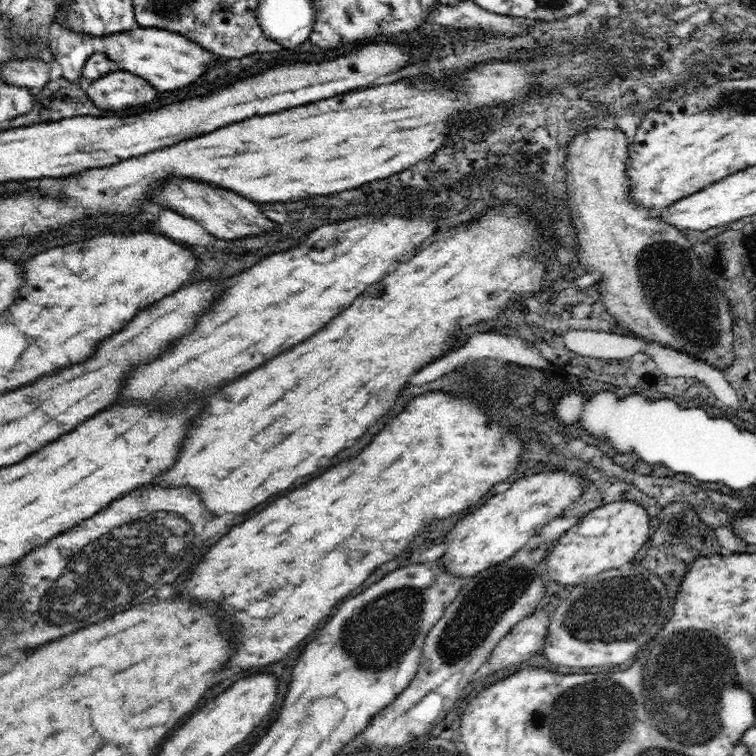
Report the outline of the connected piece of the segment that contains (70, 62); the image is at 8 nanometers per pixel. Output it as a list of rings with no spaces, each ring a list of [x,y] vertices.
[[[64,21],[59,23],[62,34],[57,40],[54,58],[61,66],[63,77],[70,82],[78,83],[78,80],[83,77],[82,71],[86,60],[94,54],[92,47],[94,37],[66,27]]]

